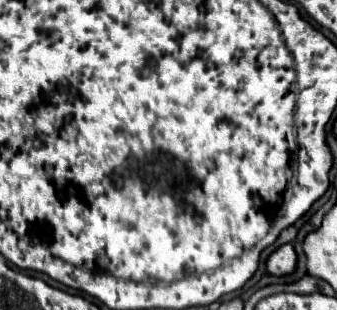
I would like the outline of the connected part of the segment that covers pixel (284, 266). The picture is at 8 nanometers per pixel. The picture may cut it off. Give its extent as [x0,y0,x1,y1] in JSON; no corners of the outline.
[265,243,297,277]

